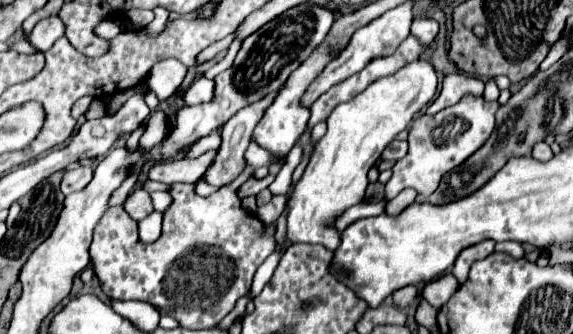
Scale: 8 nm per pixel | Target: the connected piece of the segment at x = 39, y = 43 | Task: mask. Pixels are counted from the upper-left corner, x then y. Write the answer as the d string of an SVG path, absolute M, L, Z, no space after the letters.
M49 16L41 22L37 22L37 26L33 28L33 32L29 34L29 42L39 50L39 52L47 52L55 40L59 40L65 34L65 24L59 16Z

